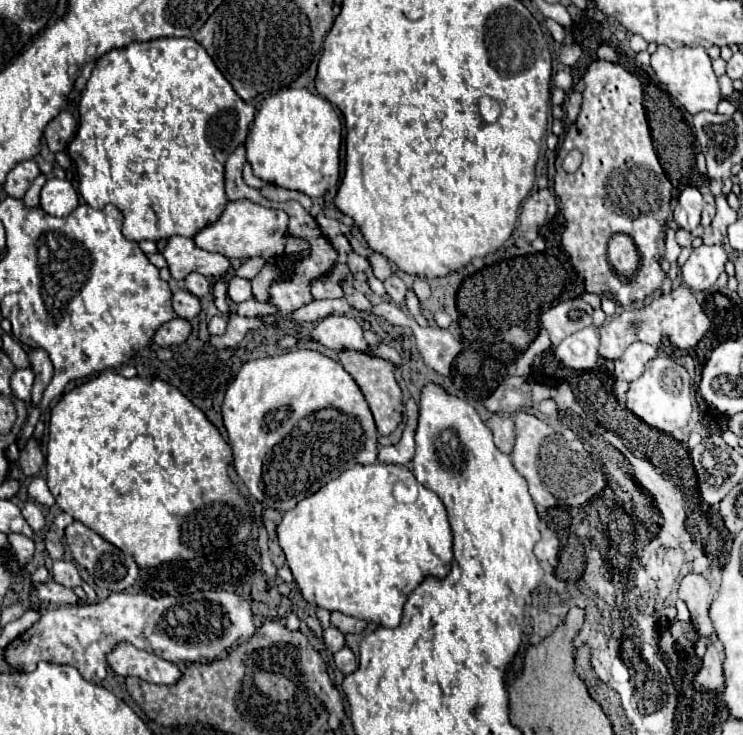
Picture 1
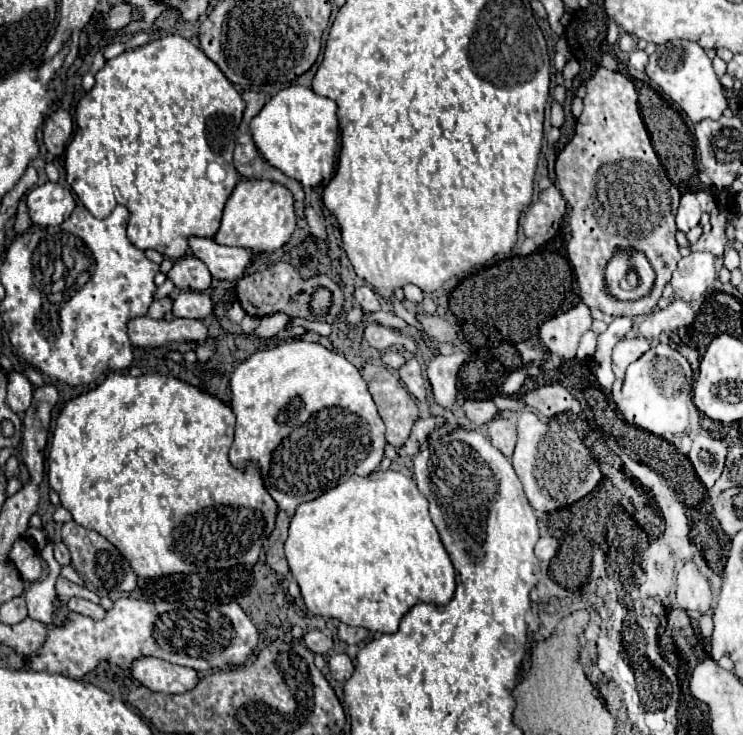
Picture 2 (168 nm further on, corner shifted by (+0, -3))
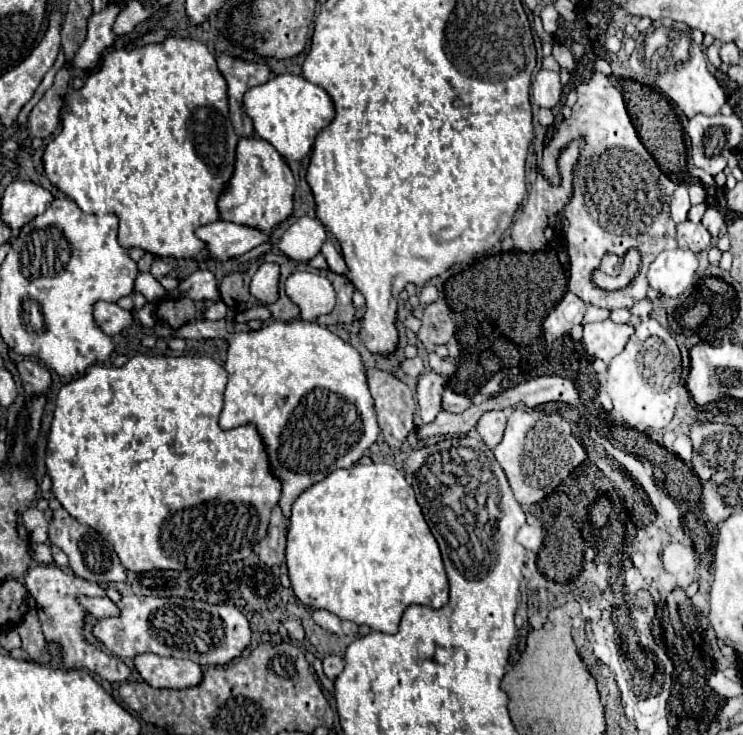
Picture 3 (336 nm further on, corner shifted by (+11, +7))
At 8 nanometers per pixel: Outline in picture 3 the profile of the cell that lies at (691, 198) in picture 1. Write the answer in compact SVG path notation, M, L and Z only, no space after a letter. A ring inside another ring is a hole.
M680 184L680 186L676 188L676 192L672 194L672 200L670 200L670 212L672 212L672 220L674 220L674 222L684 222L684 220L686 220L688 210L690 210L688 186L686 186L686 184Z

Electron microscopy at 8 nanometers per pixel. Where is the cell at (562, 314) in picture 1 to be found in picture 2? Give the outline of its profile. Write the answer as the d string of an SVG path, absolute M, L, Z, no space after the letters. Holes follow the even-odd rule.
M577 304L565 314L549 318L541 330L539 338L549 348L551 359L558 357L561 363L575 358L581 336L591 328L591 310L585 304Z

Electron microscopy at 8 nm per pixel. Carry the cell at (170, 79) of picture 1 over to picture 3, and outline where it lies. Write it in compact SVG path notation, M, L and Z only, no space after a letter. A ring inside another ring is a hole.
M182 36L140 48L110 50L100 68L92 70L80 90L66 96L62 132L44 150L50 182L86 214L114 212L119 219L118 242L142 248L158 258L196 256L204 242L194 236L198 226L216 222L216 200L234 172L238 136L228 120L228 86L210 50Z

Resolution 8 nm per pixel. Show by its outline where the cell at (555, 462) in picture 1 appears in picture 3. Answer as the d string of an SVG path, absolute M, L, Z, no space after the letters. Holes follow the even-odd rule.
M516 408L508 416L508 426L502 442L494 448L498 464L504 468L510 488L520 504L534 504L550 494L560 482L564 482L574 468L586 460L584 446L572 436L570 424L558 414L546 414L542 410Z

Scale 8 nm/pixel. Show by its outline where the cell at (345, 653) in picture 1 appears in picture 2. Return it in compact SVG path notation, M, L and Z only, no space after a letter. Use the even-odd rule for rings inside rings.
M331 654L329 658L329 674L337 680L337 682L345 682L351 678L353 674L353 664L349 660L347 654Z

